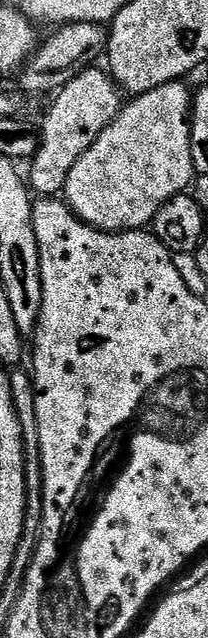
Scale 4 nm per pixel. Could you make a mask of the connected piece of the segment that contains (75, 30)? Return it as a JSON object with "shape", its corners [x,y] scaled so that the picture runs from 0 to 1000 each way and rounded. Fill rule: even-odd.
{"shape":[[[346,36],[264,44],[260,52],[221,66],[188,69],[163,82],[125,91],[125,100],[101,103],[82,116],[87,133],[125,146],[226,146],[264,143],[322,133],[370,114],[394,113],[438,99],[495,88],[510,80],[510,61],[519,45],[510,39],[462,36]],[[125,144],[125,146],[120,146]]]}

